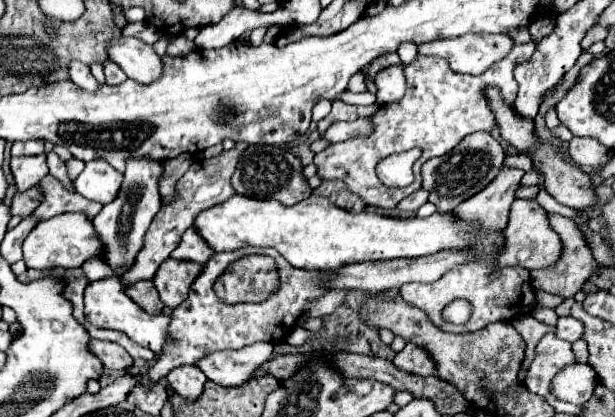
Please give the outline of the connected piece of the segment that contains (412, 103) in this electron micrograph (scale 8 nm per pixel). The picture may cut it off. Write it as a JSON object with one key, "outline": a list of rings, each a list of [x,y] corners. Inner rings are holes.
{"outline":[[[552,18],[534,20],[530,24],[532,40],[528,44],[514,46],[510,50],[508,58],[500,60],[498,64],[494,64],[492,68],[488,68],[480,76],[456,74],[456,72],[450,70],[450,66],[444,58],[418,54],[414,62],[404,66],[404,74],[412,76],[412,80],[408,80],[408,88],[406,88],[404,98],[400,102],[382,106],[376,114],[370,116],[372,134],[368,134],[364,138],[350,138],[350,140],[344,140],[344,142],[330,144],[322,152],[318,152],[314,156],[314,164],[318,168],[316,174],[322,180],[342,180],[348,186],[348,192],[358,194],[364,200],[364,204],[380,206],[380,208],[394,208],[402,198],[410,196],[412,192],[416,192],[422,186],[420,168],[426,160],[430,160],[434,156],[448,154],[466,134],[472,134],[476,130],[490,132],[494,128],[496,120],[494,120],[494,114],[488,108],[486,98],[482,96],[482,88],[484,86],[498,86],[504,100],[514,102],[516,92],[518,92],[518,84],[514,80],[514,74],[512,74],[514,66],[520,64],[520,62],[526,62],[532,56],[532,50],[536,48],[536,40],[550,34],[552,28],[554,28]],[[414,146],[424,150],[418,164],[416,164],[418,172],[414,172],[414,182],[406,188],[384,186],[376,176],[376,170],[374,170],[376,162],[380,158],[388,156],[388,154],[406,152]]]}

